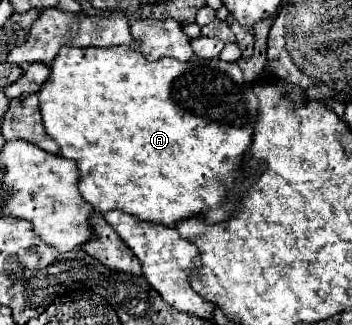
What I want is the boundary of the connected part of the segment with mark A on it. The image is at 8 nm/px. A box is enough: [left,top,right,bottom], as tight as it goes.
[39,47,259,227]

